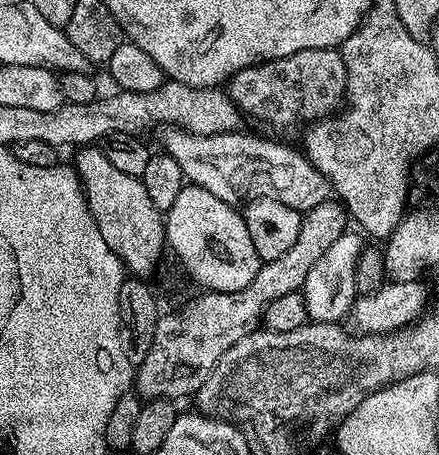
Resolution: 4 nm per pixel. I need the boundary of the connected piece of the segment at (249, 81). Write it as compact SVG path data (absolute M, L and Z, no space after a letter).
M316 48L299 50L295 54L287 54L287 58L275 58L262 64L253 64L247 70L239 70L239 74L227 81L227 91L238 110L248 119L250 116L269 128L293 128L296 124L304 125L328 117L346 99L346 82L347 70L343 66L340 51L336 48Z

